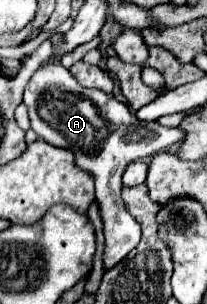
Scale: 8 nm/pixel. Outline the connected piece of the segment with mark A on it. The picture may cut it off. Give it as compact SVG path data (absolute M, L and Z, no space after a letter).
M61 64L41 66L25 86L23 102L29 108L31 128L37 132L37 136L53 146L73 150L77 166L95 176L95 192L105 232L103 266L113 268L139 244L141 238L141 228L125 210L121 200L123 170L129 162L177 144L183 138L183 132L177 128L173 130L159 126L157 122L141 122L123 102L115 100L103 90L85 90Z

